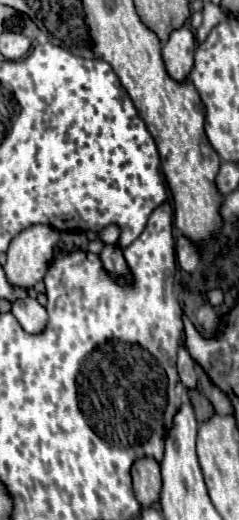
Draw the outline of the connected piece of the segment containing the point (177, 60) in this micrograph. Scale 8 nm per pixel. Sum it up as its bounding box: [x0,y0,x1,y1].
[162,27,196,81]

